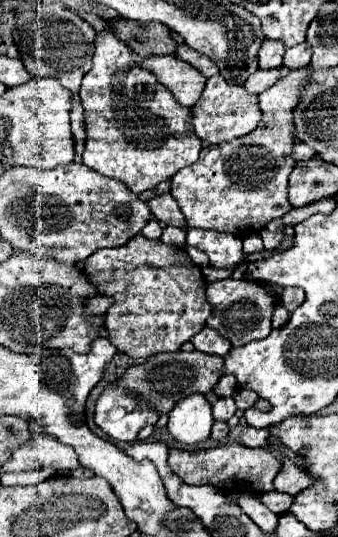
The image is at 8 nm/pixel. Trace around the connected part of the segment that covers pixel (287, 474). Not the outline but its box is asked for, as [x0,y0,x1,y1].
[273,457,315,493]

